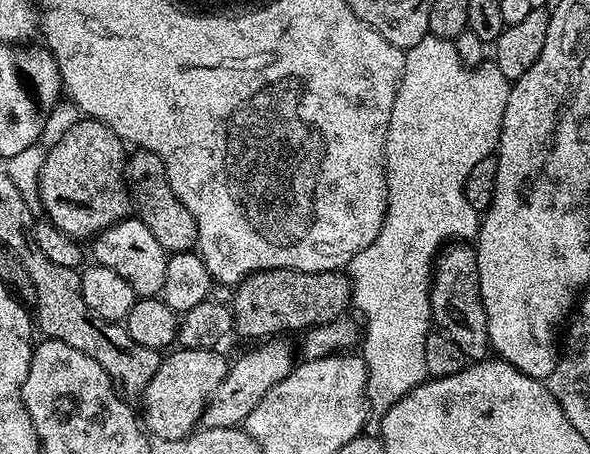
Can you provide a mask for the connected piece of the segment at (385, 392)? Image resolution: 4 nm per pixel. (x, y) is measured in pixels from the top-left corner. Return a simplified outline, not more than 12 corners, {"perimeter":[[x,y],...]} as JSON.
{"perimeter":[[454,41],[406,51],[387,211],[348,262],[367,400],[427,378],[431,276],[502,117]]}

